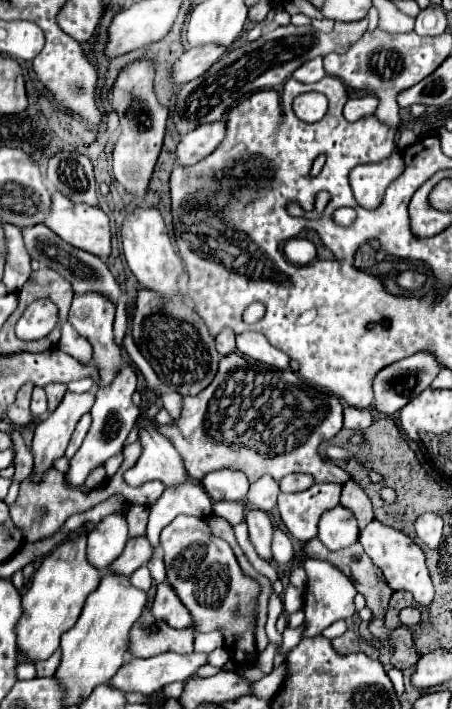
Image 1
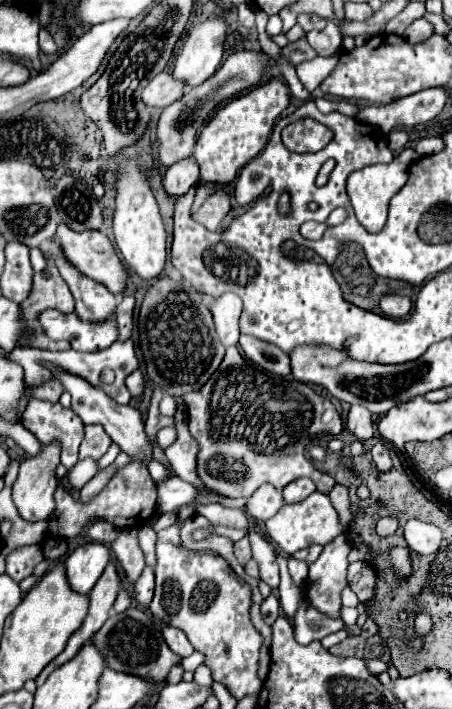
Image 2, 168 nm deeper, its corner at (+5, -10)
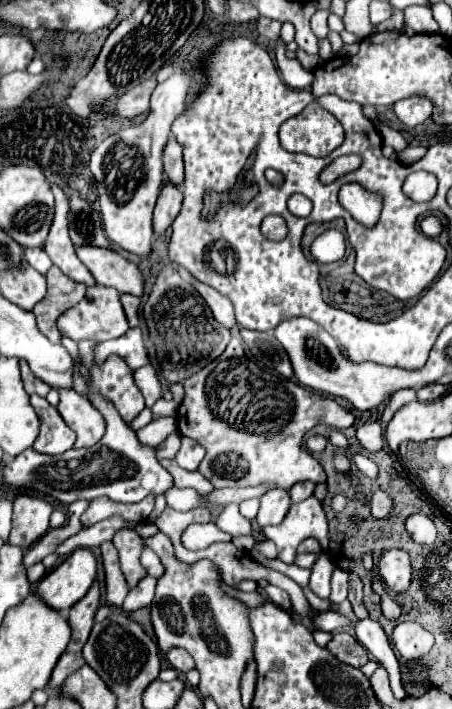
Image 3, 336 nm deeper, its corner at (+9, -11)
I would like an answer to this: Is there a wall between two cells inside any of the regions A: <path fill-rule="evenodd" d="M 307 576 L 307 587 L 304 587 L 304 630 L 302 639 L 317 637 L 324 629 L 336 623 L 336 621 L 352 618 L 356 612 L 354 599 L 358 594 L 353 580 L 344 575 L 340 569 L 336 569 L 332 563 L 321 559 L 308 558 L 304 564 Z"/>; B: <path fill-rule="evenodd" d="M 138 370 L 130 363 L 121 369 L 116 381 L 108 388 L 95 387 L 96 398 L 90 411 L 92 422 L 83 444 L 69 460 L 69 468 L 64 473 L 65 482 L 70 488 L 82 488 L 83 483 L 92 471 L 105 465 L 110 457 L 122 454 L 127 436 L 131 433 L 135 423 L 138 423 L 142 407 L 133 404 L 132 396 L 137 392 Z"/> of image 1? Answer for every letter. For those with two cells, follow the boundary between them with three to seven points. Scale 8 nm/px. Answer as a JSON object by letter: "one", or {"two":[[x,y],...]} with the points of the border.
{"A":"one","B":"one"}

